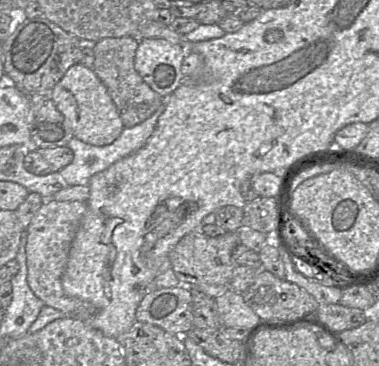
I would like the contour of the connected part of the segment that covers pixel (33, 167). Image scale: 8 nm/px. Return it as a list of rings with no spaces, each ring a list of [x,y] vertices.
[[[68,146],[36,148],[25,156],[24,166],[30,173],[44,176],[59,172],[73,158],[73,151]]]

